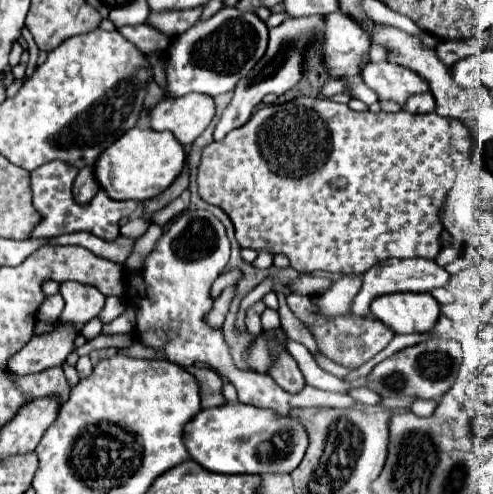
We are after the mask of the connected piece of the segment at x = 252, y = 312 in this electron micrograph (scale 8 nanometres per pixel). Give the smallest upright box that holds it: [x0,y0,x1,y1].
[245,300,267,334]

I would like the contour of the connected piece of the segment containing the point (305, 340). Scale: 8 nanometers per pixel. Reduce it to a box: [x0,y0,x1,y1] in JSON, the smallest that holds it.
[277,293,319,355]

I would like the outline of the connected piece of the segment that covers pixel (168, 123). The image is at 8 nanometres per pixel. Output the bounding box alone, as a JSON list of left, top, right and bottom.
[149,92,215,146]

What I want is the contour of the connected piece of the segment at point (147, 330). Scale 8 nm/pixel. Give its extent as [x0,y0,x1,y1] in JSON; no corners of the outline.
[127,212,357,416]

